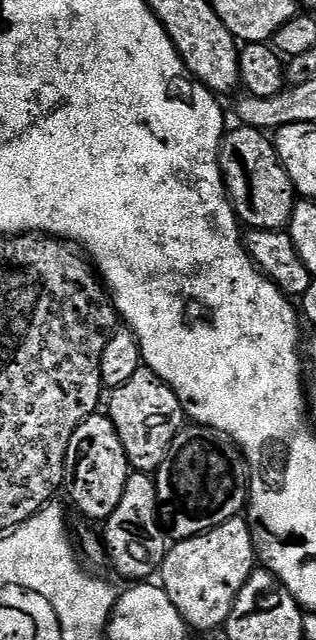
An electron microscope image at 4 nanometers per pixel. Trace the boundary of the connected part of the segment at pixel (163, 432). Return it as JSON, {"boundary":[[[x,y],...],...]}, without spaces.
{"boundary":[[[142,368],[107,398],[107,413],[115,424],[115,432],[127,452],[127,460],[134,471],[153,474],[163,464],[171,448],[171,440],[186,425],[185,410],[179,404],[179,396],[154,370]]]}

